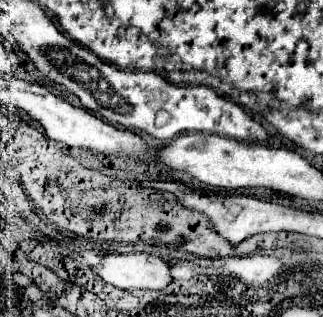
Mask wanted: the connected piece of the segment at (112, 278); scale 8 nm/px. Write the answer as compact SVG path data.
M108 254L98 266L92 266L92 272L104 282L124 290L164 290L172 282L168 266L170 264L156 254Z

